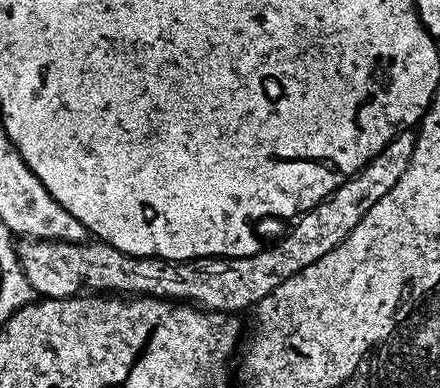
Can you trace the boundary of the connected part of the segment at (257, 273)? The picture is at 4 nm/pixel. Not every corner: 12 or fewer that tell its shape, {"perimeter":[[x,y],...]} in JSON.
{"perimeter":[[397,133],[275,245],[133,257],[107,241],[16,248],[39,298],[165,297],[241,314],[324,259],[396,187]]}

